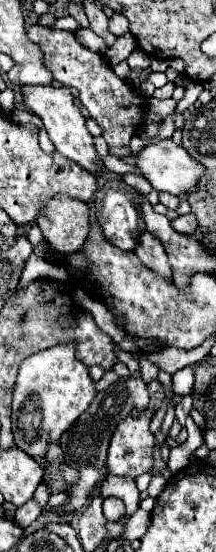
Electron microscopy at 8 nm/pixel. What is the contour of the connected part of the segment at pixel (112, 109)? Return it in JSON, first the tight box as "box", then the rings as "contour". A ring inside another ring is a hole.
{"box":[28,24,148,158],"contour":[[[36,24],[28,30],[28,38],[44,50],[44,64],[50,66],[54,80],[60,82],[62,86],[78,90],[78,98],[82,100],[90,118],[94,118],[98,122],[98,126],[102,128],[102,136],[104,136],[104,140],[110,148],[110,154],[124,158],[128,154],[128,142],[126,140],[128,140],[128,136],[132,138],[136,134],[136,128],[142,120],[142,114],[148,108],[142,92],[138,92],[134,88],[130,90],[128,84],[124,80],[120,80],[112,72],[112,68],[104,62],[102,54],[92,52],[86,46],[82,46],[74,38],[74,32],[54,30],[50,26]]]}

